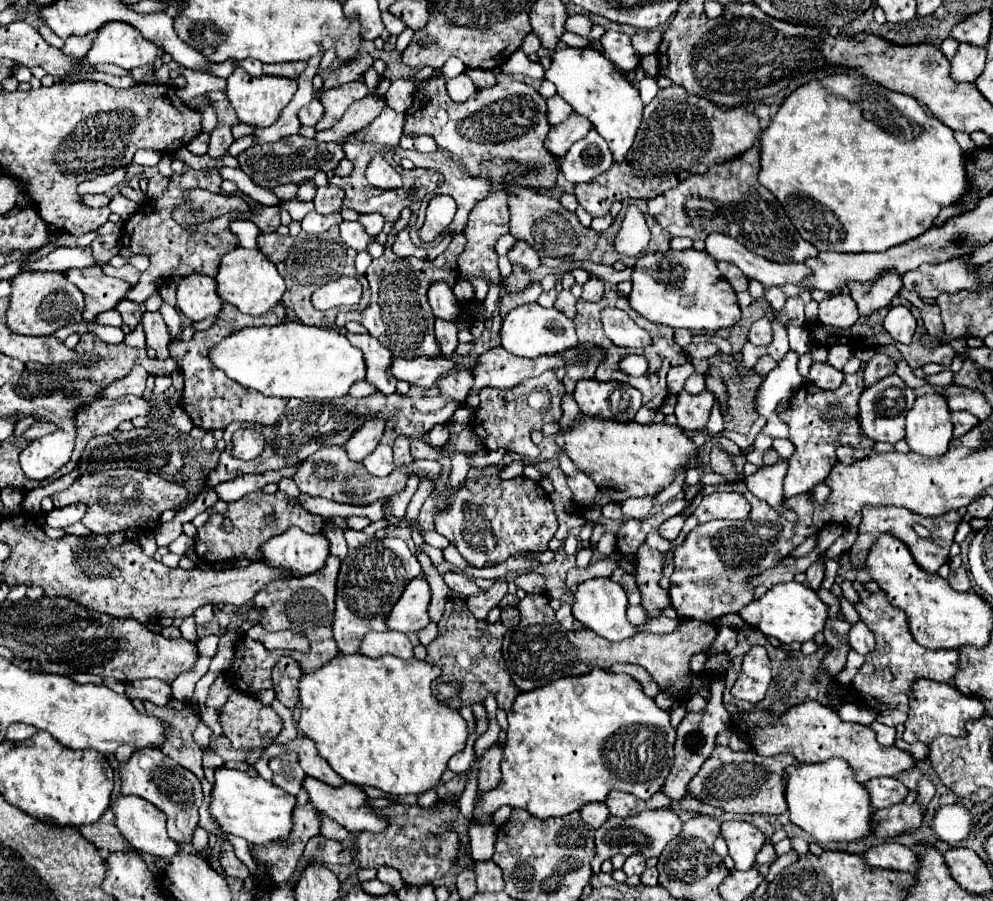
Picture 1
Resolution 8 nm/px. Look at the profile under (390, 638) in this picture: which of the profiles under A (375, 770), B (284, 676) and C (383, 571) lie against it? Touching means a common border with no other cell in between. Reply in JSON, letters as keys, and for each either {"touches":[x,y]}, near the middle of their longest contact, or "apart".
{"A":{"touches":[384,656]},"B":"apart","C":{"touches":[366,634]}}

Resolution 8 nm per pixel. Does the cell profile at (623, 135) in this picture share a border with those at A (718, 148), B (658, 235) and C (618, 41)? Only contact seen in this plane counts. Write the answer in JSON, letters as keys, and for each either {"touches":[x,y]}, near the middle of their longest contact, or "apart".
{"A":{"touches":[635,135]},"B":"apart","C":{"touches":[611,61]}}

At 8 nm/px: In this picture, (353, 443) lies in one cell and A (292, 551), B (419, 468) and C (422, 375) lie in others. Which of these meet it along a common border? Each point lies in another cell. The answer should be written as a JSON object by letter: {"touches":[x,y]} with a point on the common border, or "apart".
{"A":"apart","B":{"touches":[349,455]},"C":"apart"}

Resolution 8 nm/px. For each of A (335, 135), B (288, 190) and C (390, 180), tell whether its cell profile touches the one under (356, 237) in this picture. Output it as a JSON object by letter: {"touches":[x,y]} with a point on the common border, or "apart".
{"A":"apart","B":"apart","C":"apart"}

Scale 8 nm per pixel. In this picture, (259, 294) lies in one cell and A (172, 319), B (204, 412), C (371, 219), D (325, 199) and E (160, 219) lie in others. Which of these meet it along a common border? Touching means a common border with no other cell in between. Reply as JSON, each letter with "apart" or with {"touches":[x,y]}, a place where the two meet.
{"A":"apart","B":{"touches":[251,314]},"C":"apart","D":"apart","E":{"touches":[221,259]}}

